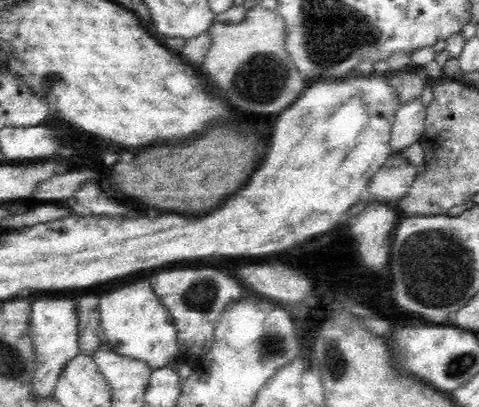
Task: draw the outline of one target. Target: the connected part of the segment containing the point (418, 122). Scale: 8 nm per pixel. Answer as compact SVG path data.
M416 96L406 100L396 112L392 126L392 146L397 151L402 151L422 136L427 116L427 104L424 98Z

